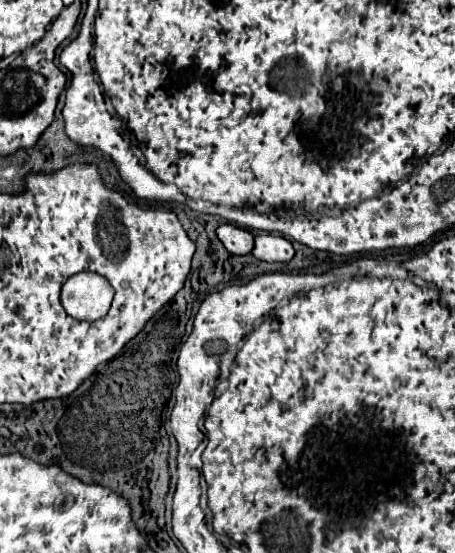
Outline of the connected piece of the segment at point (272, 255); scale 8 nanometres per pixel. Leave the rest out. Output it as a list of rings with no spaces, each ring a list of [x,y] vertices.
[[[258,234],[254,238],[252,254],[254,254],[254,258],[264,260],[264,262],[288,262],[294,258],[294,248],[282,236]]]

